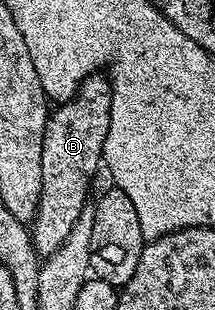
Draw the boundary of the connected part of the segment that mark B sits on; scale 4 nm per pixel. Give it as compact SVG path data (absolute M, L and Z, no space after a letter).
M102 72L93 73L79 85L79 90L69 101L62 102L58 107L50 110L47 126L43 132L43 146L41 147L41 195L37 203L35 220L30 222L31 242L40 258L46 259L56 252L68 238L73 223L77 221L81 209L88 205L91 193L91 180L95 172L100 172L105 147L105 135L109 135L111 122L111 83Z

